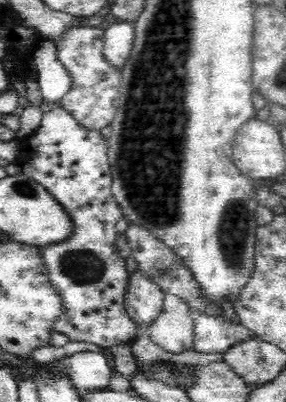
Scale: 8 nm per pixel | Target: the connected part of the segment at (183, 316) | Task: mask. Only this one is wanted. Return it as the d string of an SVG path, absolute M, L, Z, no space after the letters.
M165 293L161 313L147 327L147 337L171 353L193 350L195 313L180 297Z

